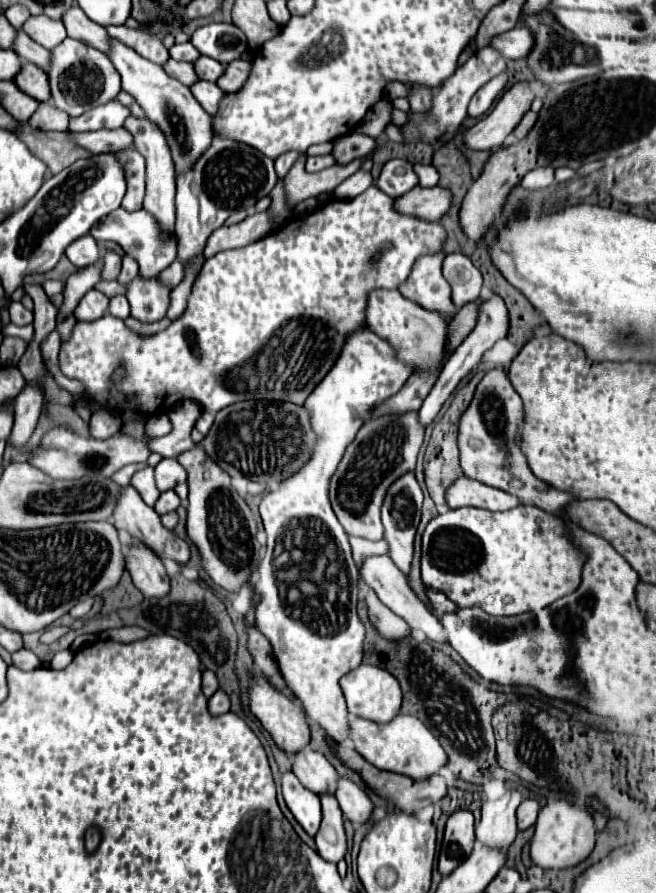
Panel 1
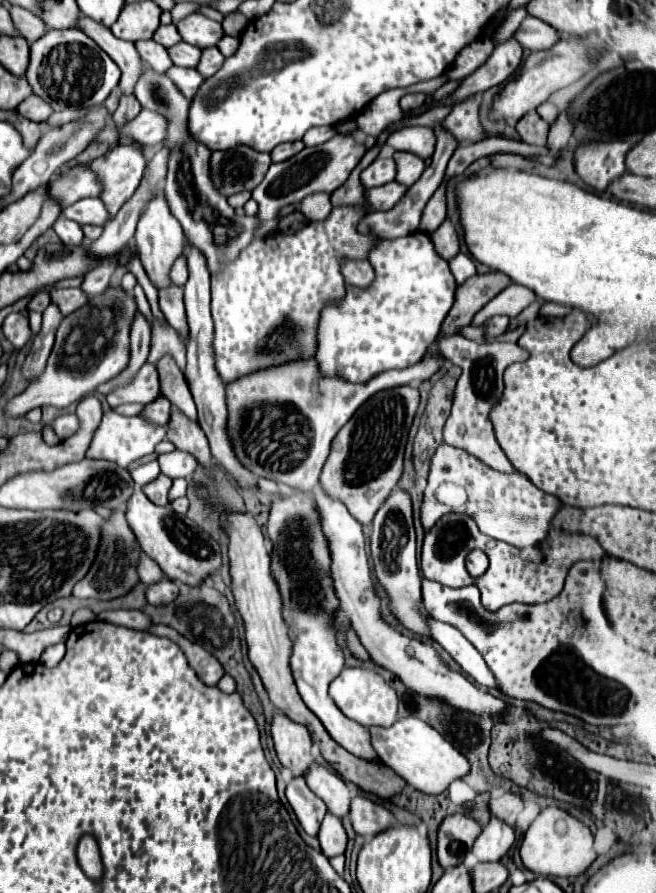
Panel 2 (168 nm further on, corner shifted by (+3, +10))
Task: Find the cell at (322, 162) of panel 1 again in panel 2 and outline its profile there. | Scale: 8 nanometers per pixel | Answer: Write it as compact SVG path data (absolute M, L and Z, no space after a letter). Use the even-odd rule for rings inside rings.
M336 134L332 140L328 140L320 146L304 148L302 152L288 158L286 162L272 164L268 174L264 176L264 180L252 190L252 198L258 202L256 218L260 220L256 226L256 236L268 236L278 230L276 226L280 222L282 208L286 208L294 202L300 202L308 194L314 194L314 192L328 192L330 194L336 188L340 188L348 180L350 172L356 168L356 164L360 162L360 158L364 154L366 154L364 144L360 144L352 136Z

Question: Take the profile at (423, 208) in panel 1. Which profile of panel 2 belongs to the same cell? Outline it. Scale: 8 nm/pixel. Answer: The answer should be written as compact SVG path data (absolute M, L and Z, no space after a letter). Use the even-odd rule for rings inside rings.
M394 180L380 188L370 188L366 192L366 198L374 210L388 210L388 208L394 208L404 198L406 190L408 190L408 186Z

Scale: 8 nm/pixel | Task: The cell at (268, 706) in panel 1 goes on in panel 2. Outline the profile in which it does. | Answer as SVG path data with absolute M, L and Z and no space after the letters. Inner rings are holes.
M276 712L272 716L272 740L278 754L278 760L284 768L292 770L294 776L302 776L308 764L314 762L312 758L312 740L308 728L290 720L286 714Z

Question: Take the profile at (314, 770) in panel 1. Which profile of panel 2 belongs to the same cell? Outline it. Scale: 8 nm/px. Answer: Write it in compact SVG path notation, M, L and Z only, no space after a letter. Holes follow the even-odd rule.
M314 762L304 774L304 780L308 788L324 800L334 816L348 816L348 802L352 794L338 772L334 772L330 766L320 766L318 762Z

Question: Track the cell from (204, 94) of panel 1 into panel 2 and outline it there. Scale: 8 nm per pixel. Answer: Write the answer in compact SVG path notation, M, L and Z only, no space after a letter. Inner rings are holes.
M172 66L168 70L168 76L172 76L172 80L176 80L176 86L184 92L184 96L194 98L196 92L200 90L204 78L198 70L194 68L180 68L180 66Z

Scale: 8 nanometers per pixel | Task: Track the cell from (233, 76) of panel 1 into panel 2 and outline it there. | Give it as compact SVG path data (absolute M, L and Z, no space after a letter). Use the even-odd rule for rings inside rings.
M206 48L204 50L204 56L200 58L200 68L196 68L204 78L210 78L210 76L214 76L218 70L220 70L220 66L224 64L224 56L222 56L222 52L218 50L218 48Z

